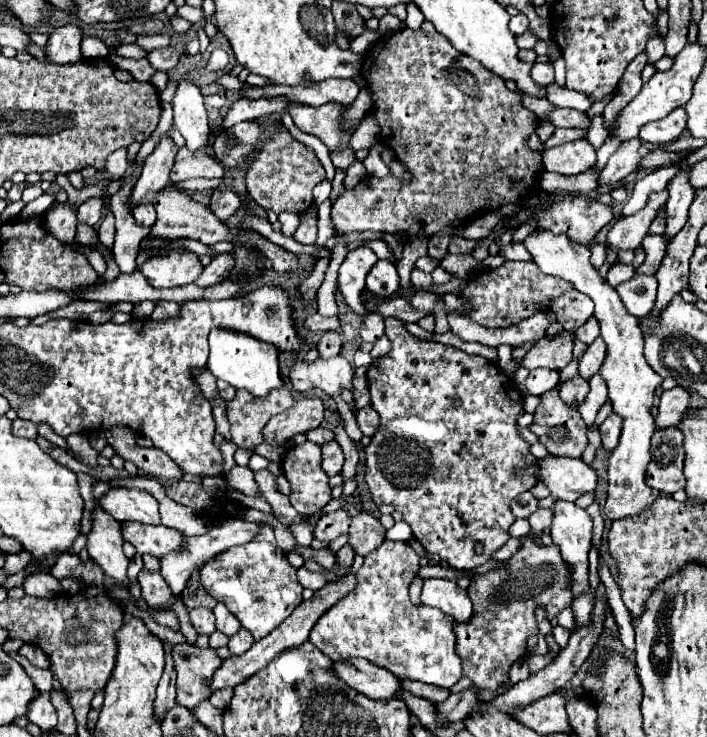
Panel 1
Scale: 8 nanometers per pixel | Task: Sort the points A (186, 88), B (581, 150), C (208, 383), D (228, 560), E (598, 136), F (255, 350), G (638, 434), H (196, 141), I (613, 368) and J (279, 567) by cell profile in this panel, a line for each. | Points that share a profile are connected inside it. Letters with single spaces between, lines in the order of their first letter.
A H
B
C
D J
E
F
G I

